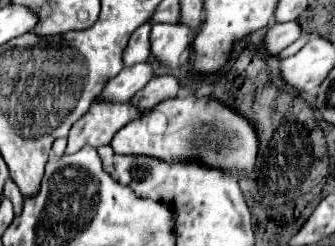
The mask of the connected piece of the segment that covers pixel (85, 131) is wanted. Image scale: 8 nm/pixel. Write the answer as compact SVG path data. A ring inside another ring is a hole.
M93 100L89 112L73 124L69 130L69 144L67 154L81 150L83 146L107 146L111 144L113 136L131 120L141 118L145 112L139 110L135 104L105 104L105 100Z

